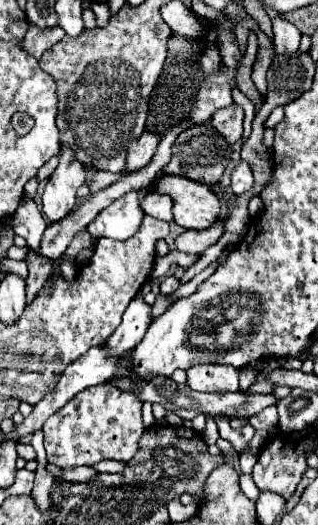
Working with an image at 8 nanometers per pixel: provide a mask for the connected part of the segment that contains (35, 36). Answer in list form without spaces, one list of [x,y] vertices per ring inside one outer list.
[[[31,24],[21,45],[27,53],[39,60],[43,53],[61,41],[65,34],[59,26],[43,30]]]

